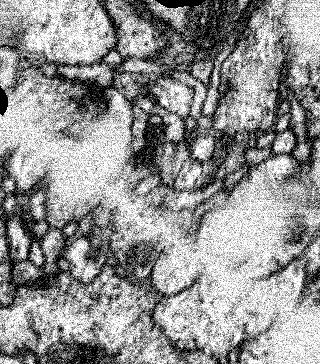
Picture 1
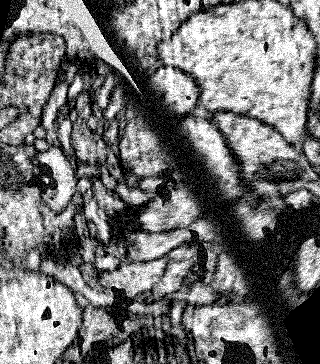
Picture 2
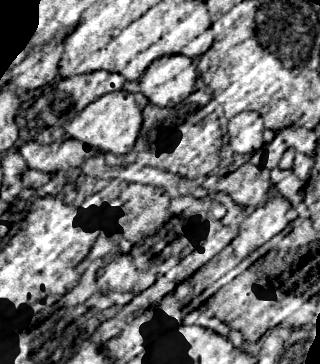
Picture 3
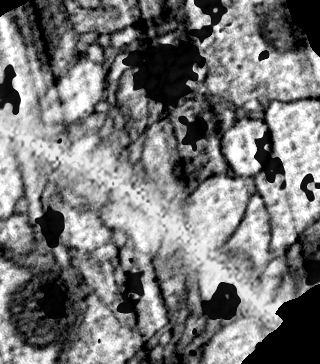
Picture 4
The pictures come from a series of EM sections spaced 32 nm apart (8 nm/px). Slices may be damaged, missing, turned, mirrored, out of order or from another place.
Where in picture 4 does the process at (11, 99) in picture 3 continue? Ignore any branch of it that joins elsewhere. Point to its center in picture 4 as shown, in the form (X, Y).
(230, 349)

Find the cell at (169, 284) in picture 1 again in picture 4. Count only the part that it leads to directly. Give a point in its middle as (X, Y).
(246, 145)

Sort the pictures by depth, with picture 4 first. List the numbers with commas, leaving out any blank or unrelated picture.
4, 2, 1, 3

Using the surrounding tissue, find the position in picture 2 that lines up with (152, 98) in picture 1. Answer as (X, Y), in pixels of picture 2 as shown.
(114, 271)

